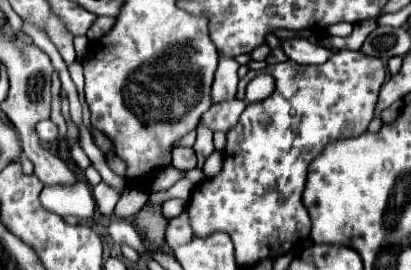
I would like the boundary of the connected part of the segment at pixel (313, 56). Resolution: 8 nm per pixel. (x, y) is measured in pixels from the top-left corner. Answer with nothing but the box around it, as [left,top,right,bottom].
[282,37,332,65]

